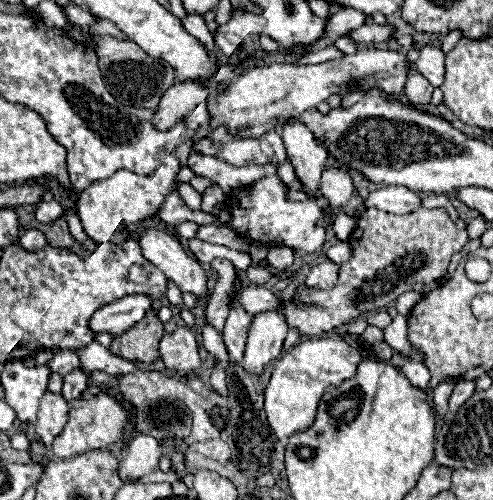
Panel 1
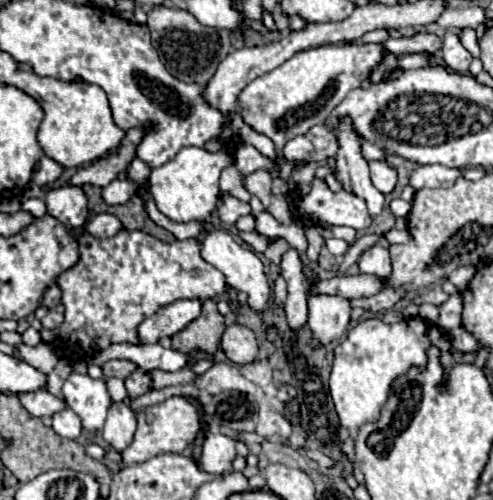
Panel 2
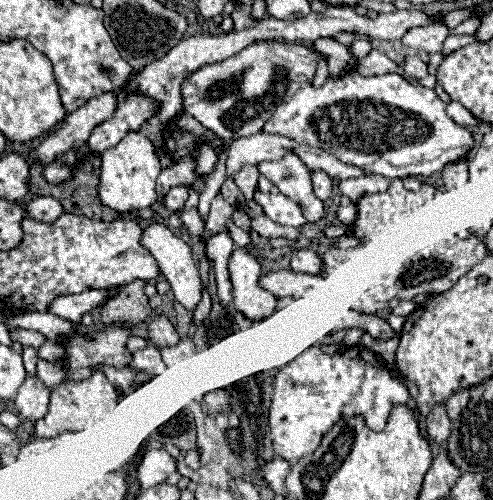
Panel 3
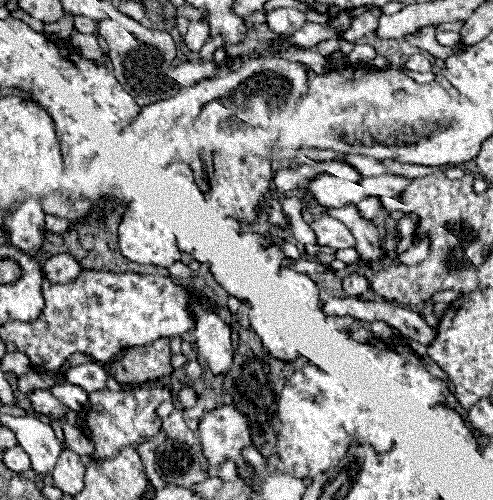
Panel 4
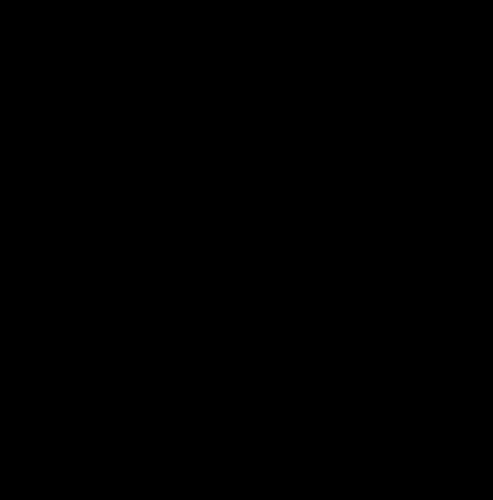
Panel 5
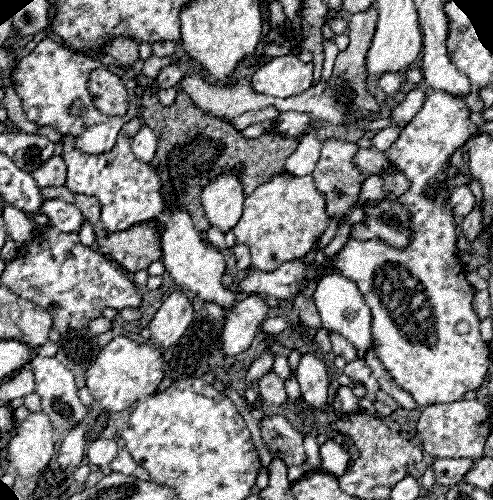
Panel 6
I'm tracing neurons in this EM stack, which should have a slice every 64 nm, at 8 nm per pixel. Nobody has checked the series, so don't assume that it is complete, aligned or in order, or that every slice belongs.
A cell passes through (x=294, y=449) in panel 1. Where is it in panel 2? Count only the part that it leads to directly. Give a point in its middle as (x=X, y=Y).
(x=423, y=462)

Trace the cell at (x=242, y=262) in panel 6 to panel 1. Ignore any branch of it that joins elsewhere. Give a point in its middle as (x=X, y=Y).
(x=174, y=211)

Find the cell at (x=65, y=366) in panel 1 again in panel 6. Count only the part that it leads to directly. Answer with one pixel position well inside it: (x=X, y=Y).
(x=16, y=188)

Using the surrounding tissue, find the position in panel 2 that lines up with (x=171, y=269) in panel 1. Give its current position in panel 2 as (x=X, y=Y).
(x=226, y=265)

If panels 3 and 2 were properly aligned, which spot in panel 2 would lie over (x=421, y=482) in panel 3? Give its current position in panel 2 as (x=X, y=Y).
(x=491, y=445)

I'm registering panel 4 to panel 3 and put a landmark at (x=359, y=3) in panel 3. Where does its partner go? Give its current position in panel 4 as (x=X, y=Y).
(x=356, y=7)

